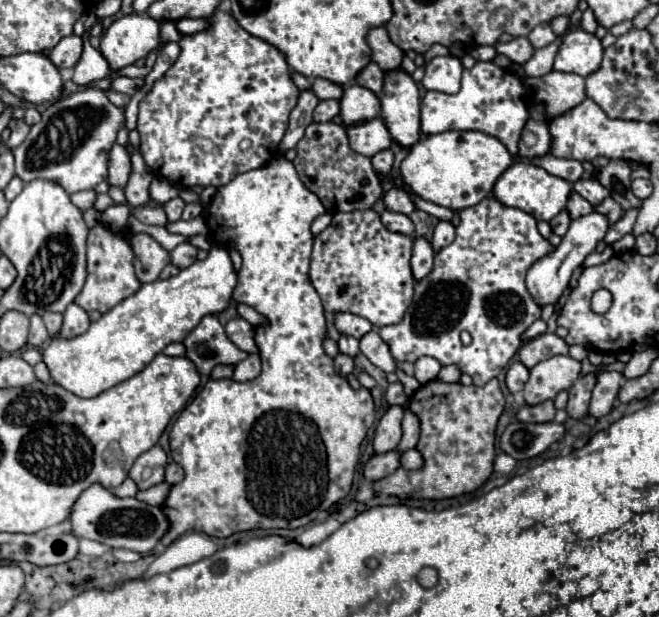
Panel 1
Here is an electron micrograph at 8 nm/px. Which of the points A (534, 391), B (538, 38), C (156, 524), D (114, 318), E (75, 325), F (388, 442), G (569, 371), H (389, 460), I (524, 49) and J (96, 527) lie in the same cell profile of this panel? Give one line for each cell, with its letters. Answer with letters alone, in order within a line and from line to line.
A G
B
C J
D
E
F
H
I

